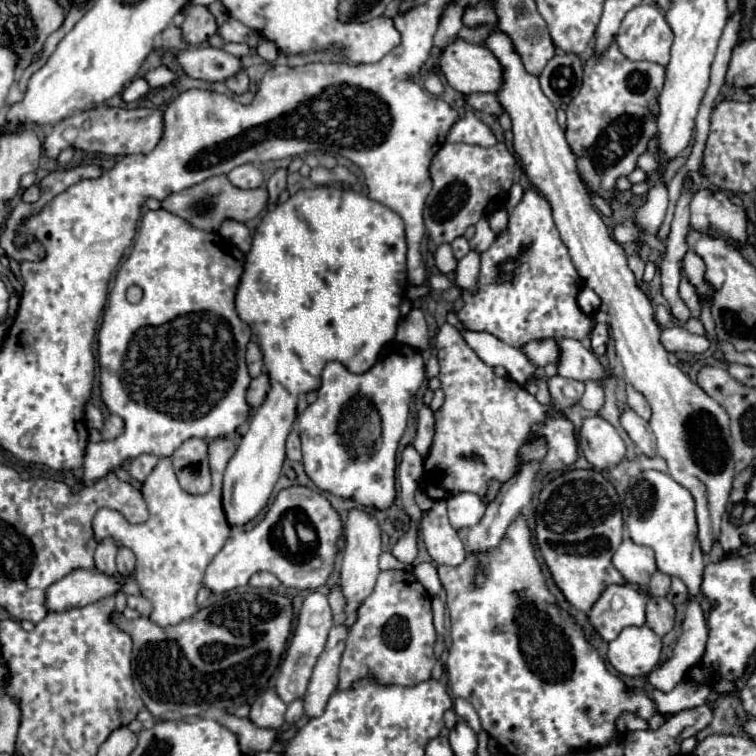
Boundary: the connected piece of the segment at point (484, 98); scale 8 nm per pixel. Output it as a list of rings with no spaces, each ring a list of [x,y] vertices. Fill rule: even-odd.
[[[471,94],[471,96],[465,96],[465,100],[469,102],[471,108],[481,110],[485,114],[491,114],[495,118],[505,112],[505,108],[501,106],[501,102],[495,94]]]

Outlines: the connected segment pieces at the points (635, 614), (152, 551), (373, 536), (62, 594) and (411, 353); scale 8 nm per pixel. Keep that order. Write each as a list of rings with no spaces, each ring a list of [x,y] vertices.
[[[611,584],[593,604],[587,618],[597,634],[611,642],[623,628],[645,624],[645,602],[647,596],[633,584]]]
[[[217,438],[209,442],[209,466],[213,476],[213,488],[203,496],[187,494],[177,484],[169,458],[161,458],[161,462],[143,482],[143,496],[149,504],[151,514],[145,524],[129,524],[125,518],[113,518],[113,510],[107,508],[97,512],[93,520],[97,542],[103,542],[111,536],[117,546],[125,546],[137,556],[135,582],[139,584],[141,594],[151,600],[153,612],[149,618],[159,626],[179,624],[181,620],[191,618],[199,610],[195,604],[195,596],[203,586],[203,570],[207,568],[211,558],[221,550],[231,530],[221,508],[221,480],[223,470],[235,454],[235,450],[237,446],[229,438]]]
[[[351,508],[347,514],[347,522],[345,522],[345,540],[347,540],[347,546],[343,550],[341,588],[347,598],[347,612],[349,612],[347,626],[351,626],[355,622],[355,610],[359,608],[359,602],[363,602],[363,598],[367,598],[367,594],[371,594],[375,580],[377,580],[377,574],[379,574],[377,564],[379,564],[379,556],[383,552],[379,522],[371,514],[367,514],[365,510]]]
[[[73,570],[45,592],[45,608],[49,612],[65,612],[81,608],[119,590],[119,578],[107,578],[97,570]]]
[[[393,344],[393,348],[389,348],[389,354],[381,356],[375,366],[363,374],[351,374],[341,362],[329,362],[323,368],[317,400],[309,404],[297,418],[307,476],[315,482],[317,488],[341,498],[353,498],[363,506],[389,508],[395,500],[395,454],[407,426],[411,396],[425,380],[425,362],[421,354],[411,346],[403,346],[403,356],[401,348],[397,350],[395,346],[397,344]]]

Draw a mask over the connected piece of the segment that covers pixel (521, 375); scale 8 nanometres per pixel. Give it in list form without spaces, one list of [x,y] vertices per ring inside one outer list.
[[[461,330],[463,340],[467,346],[489,366],[503,366],[509,376],[517,384],[525,384],[535,374],[535,364],[527,360],[527,356],[521,352],[521,348],[509,346],[495,338],[489,332],[473,332],[473,330]]]

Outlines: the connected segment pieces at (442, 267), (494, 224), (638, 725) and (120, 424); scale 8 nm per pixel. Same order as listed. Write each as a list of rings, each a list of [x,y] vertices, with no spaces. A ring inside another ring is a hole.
[[[449,244],[437,248],[437,252],[435,252],[435,264],[437,264],[439,272],[443,272],[443,274],[455,272],[457,260],[455,260],[455,256],[451,254],[451,246],[449,246]]]
[[[501,208],[501,210],[497,210],[497,212],[493,212],[491,216],[489,216],[489,224],[491,224],[491,230],[493,232],[503,232],[505,228],[507,228],[507,218],[509,218],[509,214],[507,214],[507,210],[505,208]]]
[[[623,713],[616,721],[617,729],[620,733],[627,733],[637,730],[647,730],[648,724],[644,719],[631,714]]]
[[[111,414],[111,416],[105,420],[105,426],[103,426],[103,430],[101,430],[101,436],[103,436],[103,440],[113,440],[113,438],[121,436],[123,430],[125,430],[123,418],[117,416],[117,414]]]

